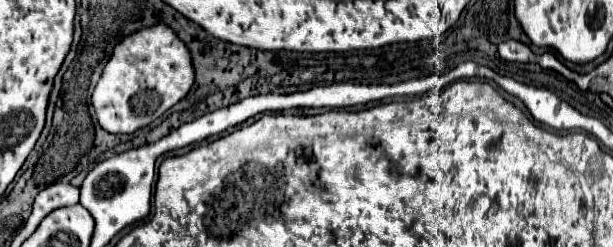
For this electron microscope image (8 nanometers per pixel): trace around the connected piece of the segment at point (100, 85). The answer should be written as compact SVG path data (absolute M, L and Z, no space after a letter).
M159 22L157 26L131 32L117 40L91 94L91 104L103 130L111 134L133 134L185 98L193 80L195 70L189 48L173 34L173 30L169 30L169 26Z

